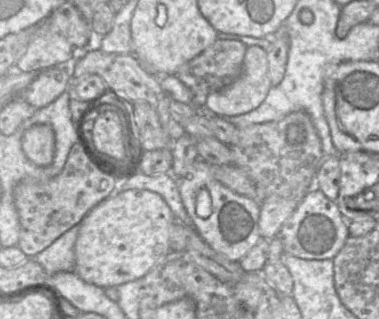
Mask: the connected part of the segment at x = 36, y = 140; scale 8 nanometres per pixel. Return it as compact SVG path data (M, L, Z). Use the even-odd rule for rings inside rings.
M48 124L34 125L27 129L21 139L26 157L38 166L48 166L55 154L55 133Z

